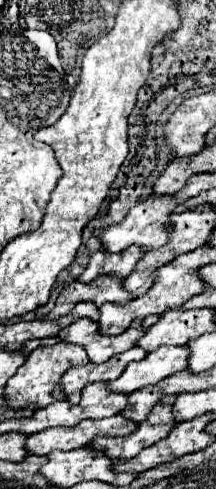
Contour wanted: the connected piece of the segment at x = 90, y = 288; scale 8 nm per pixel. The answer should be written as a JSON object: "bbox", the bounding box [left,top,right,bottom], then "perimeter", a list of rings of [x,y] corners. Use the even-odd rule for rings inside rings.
{"bbox":[47,275,135,319],"perimeter":[[[101,275],[97,279],[93,279],[91,283],[71,283],[59,297],[55,303],[55,309],[47,315],[49,319],[59,319],[63,315],[67,315],[77,303],[81,301],[93,301],[97,303],[97,307],[101,307],[103,303],[129,303],[131,299],[135,299],[133,293],[127,293],[127,289],[123,287],[123,279],[119,279],[117,275]]]}

